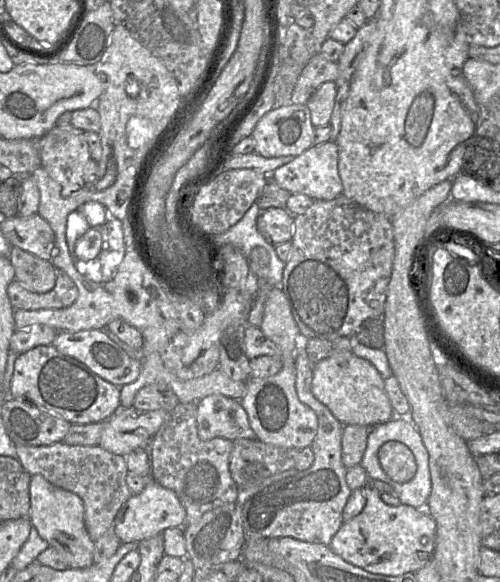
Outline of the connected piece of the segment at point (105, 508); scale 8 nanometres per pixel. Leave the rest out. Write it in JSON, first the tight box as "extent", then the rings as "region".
{"extent":[16,442,133,542],"region":[[[57,442],[46,446],[16,445],[16,452],[18,461],[31,476],[41,475],[52,485],[73,492],[82,499],[85,526],[93,542],[113,525],[122,507],[133,496],[126,483],[129,471],[125,456],[108,452],[100,446],[68,445]]]}

